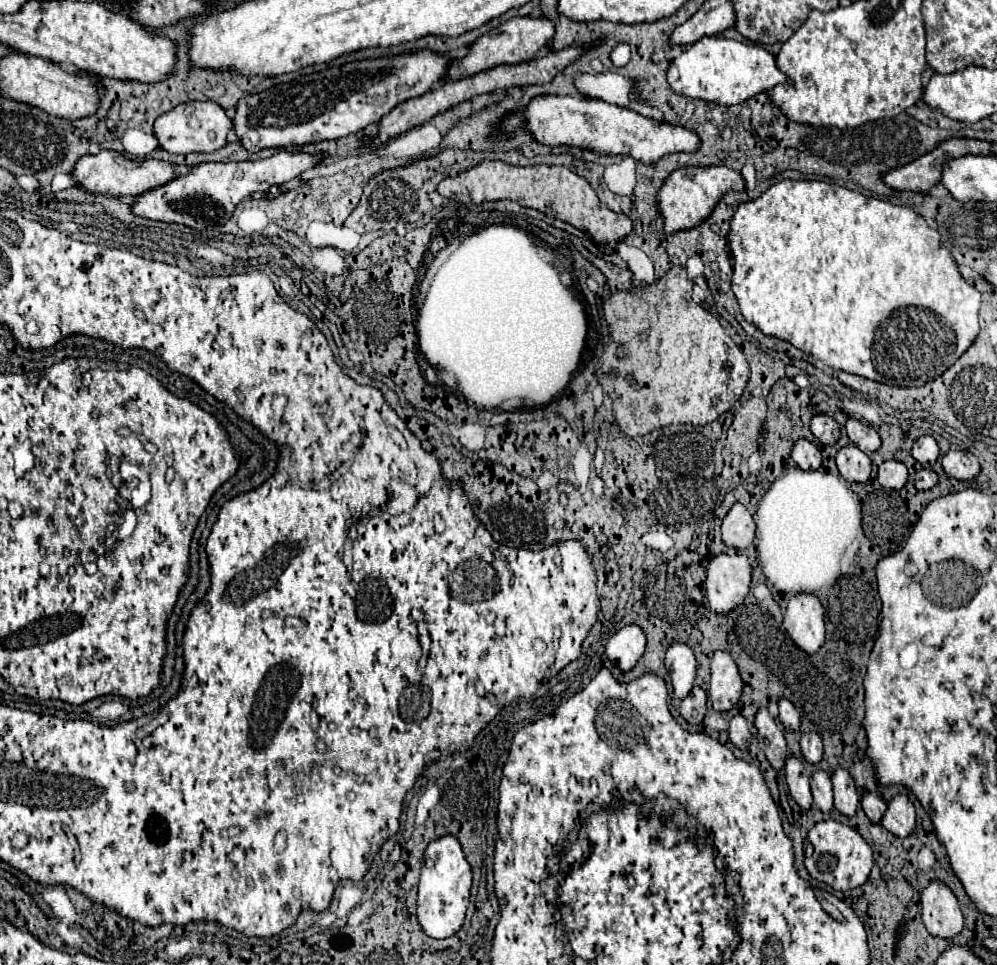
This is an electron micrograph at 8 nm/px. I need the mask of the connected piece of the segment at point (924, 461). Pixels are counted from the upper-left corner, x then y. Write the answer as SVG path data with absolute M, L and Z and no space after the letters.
M923 435L919 437L915 443L913 443L913 449L911 449L911 455L923 465L923 467L931 467L937 457L939 457L939 447L937 447L937 441L929 435Z

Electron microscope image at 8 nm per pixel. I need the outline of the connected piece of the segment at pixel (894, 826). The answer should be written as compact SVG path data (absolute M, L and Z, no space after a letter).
M899 793L889 801L887 811L881 819L881 825L897 837L907 837L913 833L915 809L913 809L913 803L909 801L909 797L905 793Z

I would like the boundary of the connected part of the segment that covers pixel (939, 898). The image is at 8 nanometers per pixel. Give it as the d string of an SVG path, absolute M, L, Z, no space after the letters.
M937 879L921 891L921 917L927 931L935 937L955 937L959 927L963 927L963 913L957 897Z

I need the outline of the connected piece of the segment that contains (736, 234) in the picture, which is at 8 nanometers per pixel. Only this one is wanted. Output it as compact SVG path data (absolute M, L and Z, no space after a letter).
M783 179L769 187L759 199L755 201L745 201L739 203L731 227L727 233L727 241L731 247L733 255L733 279L731 279L731 289L739 301L739 309L745 317L745 321L753 323L757 329L761 329L763 335L777 337L781 341L787 341L795 345L797 349L819 357L825 365L861 375L871 381L879 381L885 385L899 385L899 387L921 387L935 377L939 377L945 369L949 369L963 353L965 349L975 341L979 333L979 323L977 323L977 313L981 307L981 293L969 285L961 273L957 271L957 265L949 251L941 247L939 243L939 233L931 229L925 219L913 211L913 207L903 207L903 205L891 205L887 201L875 199L875 197L865 197L857 191L851 191L841 185L825 183L825 181L801 181L801 179Z

